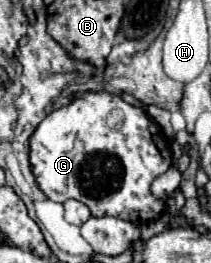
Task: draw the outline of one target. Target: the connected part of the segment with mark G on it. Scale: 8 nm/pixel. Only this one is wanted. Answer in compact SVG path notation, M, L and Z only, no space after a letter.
M85 92L71 104L53 110L29 138L29 164L37 186L53 202L75 198L89 206L93 216L115 216L133 224L145 224L165 212L165 200L151 194L151 182L171 166L167 140L145 110L123 102L117 94Z

